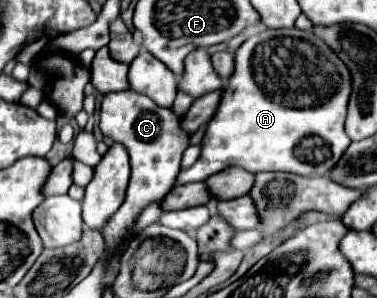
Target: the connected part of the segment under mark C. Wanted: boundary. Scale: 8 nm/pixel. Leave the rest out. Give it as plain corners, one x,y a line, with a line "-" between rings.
136,90
110,92
104,96
100,110
100,130
104,136
112,138
128,150
132,166
132,178
126,190
126,200
102,230
106,238
104,258
114,254
116,246
130,234
130,228
136,224
136,218
140,216
142,208
154,202
156,198
166,196
174,186
176,176
180,172
182,154
190,146
190,134
182,130
180,122
182,116
178,116
172,108
162,108
152,98
146,98
146,94
138,94

